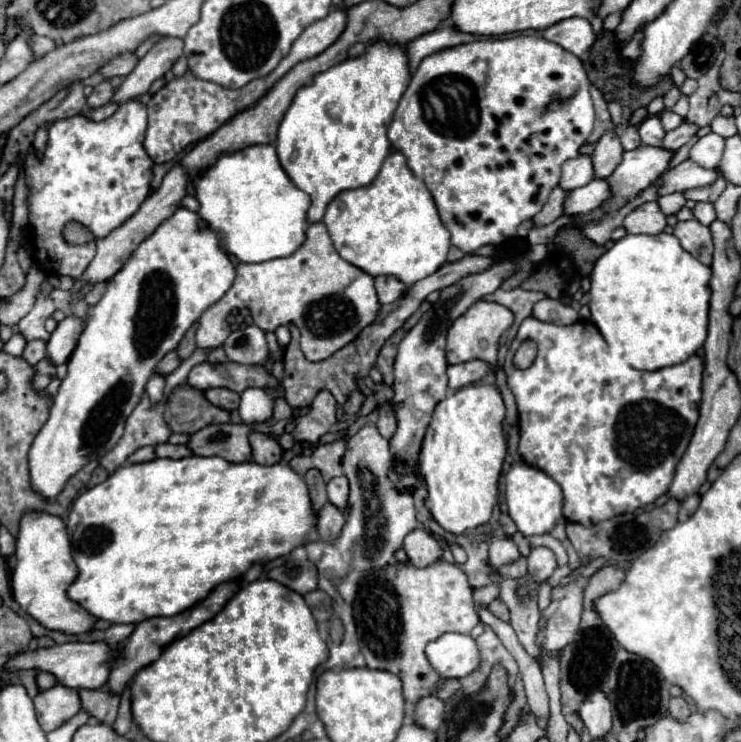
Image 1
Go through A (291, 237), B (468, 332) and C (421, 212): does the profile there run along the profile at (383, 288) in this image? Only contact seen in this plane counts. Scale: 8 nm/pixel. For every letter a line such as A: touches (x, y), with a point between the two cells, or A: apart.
A: apart
B: apart
C: touches (394, 277)

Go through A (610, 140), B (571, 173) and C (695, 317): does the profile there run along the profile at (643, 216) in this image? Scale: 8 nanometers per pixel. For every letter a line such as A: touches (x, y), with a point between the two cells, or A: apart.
A: apart
B: apart
C: touches (645, 234)

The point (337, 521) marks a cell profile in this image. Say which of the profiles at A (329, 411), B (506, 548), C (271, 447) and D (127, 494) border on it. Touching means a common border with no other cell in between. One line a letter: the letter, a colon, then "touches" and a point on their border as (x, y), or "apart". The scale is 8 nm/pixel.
A: apart
B: apart
C: apart
D: touches (317, 521)

